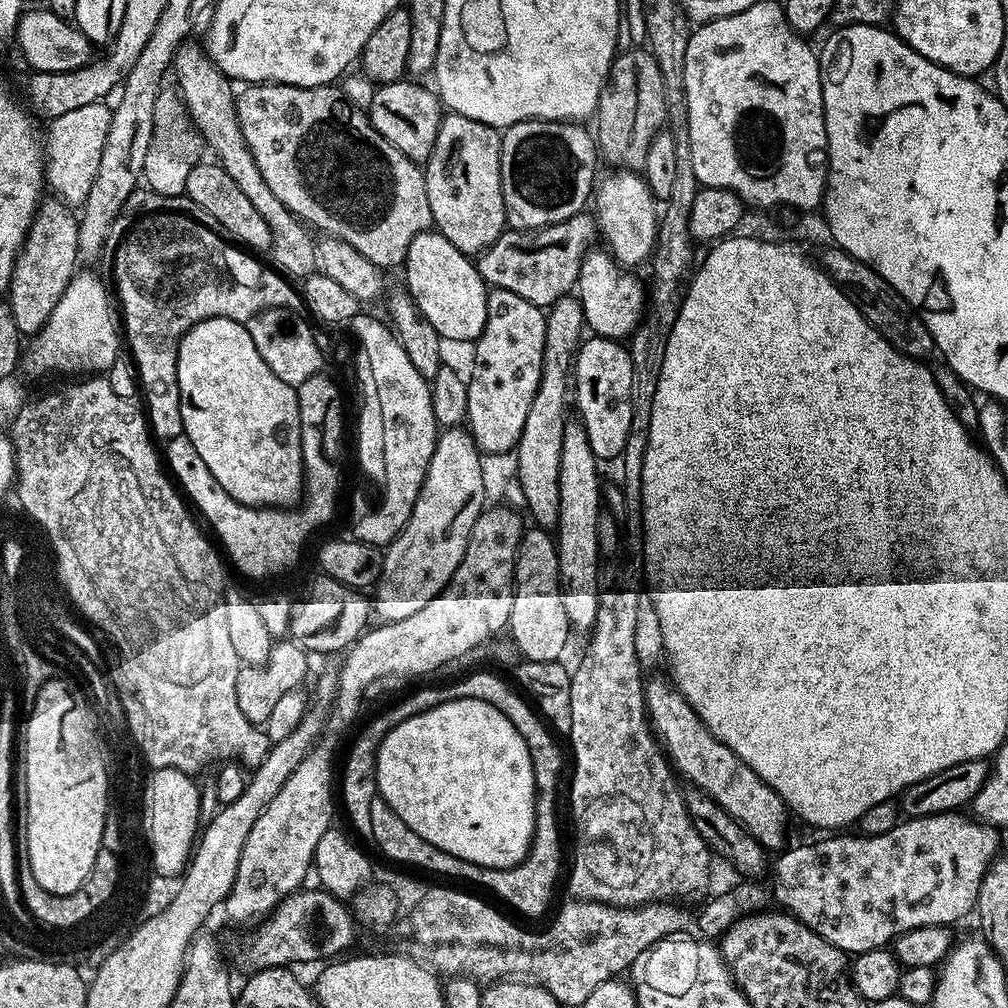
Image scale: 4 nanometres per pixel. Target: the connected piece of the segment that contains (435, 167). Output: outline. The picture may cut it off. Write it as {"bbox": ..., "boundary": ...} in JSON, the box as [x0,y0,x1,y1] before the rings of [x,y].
{"bbox":[423,115,506,256],"boundary":[[[445,115],[440,122],[434,150],[423,169],[435,231],[442,233],[467,256],[478,256],[506,231],[500,137],[497,129],[474,118]]]}

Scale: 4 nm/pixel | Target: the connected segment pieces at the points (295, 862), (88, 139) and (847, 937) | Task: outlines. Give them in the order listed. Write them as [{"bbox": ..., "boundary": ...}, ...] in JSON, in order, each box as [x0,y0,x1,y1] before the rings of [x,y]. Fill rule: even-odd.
[{"bbox":[226,738,334,924],"boundary":[[[328,738],[321,739],[316,747],[311,748],[298,764],[298,770],[286,778],[286,786],[268,803],[266,810],[254,822],[246,846],[242,846],[242,858],[238,862],[238,874],[234,878],[232,893],[226,901],[228,916],[236,924],[252,924],[255,920],[263,921],[284,903],[290,893],[297,891],[300,884],[310,876],[310,865],[313,863],[318,846],[318,838],[333,827],[332,796],[334,800],[334,780],[332,784],[332,744]]]},{"bbox":[44,102,112,206],"boundary":[[[101,102],[98,104],[91,104],[90,106],[81,106],[79,110],[70,110],[67,114],[62,114],[56,120],[51,121],[47,126],[48,132],[44,134],[44,178],[49,189],[52,188],[57,197],[63,200],[69,206],[83,205],[84,199],[90,194],[90,186],[94,186],[94,174],[98,174],[98,161],[102,158],[102,146],[106,146],[106,134],[110,134],[110,122],[112,121],[112,108],[107,103]]]},{"bbox":[772,811,1001,954],"boundary":[[[959,811],[914,816],[877,836],[832,834],[829,840],[820,840],[817,844],[789,847],[777,855],[781,856],[772,872],[772,896],[783,911],[801,920],[845,954],[888,948],[902,934],[922,926],[955,925],[955,920],[977,907],[983,876],[990,861],[1001,851],[1001,833],[997,829],[965,816]]]}]

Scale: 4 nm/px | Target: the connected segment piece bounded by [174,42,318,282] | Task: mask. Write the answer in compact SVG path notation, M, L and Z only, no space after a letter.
M185 42L176 50L176 59L174 61L174 73L176 72L176 80L178 92L183 99L184 107L190 117L191 123L194 125L195 131L198 133L201 141L213 152L215 163L222 166L222 170L226 170L226 174L230 174L230 178L237 186L242 189L242 194L246 194L247 200L252 203L258 210L258 214L262 214L262 218L266 218L266 226L270 226L270 238L272 246L270 249L271 267L275 268L281 276L287 276L296 282L303 282L305 278L317 271L318 261L316 258L317 241L312 240L313 233L310 231L309 225L305 224L299 216L295 216L292 211L285 206L276 195L274 190L270 190L270 185L266 182L266 178L262 178L262 170L258 170L258 162L254 162L254 156L250 150L250 146L246 142L246 138L240 129L240 123L236 117L236 98L237 93L232 92L234 88L233 81L222 74L222 70L218 70L218 66L214 66L214 62L207 54L203 47L200 48L193 42Z

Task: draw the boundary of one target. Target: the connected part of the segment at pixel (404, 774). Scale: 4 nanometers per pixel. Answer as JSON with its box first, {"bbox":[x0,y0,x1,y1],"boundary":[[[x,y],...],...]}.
{"bbox":[376,698,536,868],"boundary":[[[458,698],[408,716],[394,726],[376,751],[376,791],[418,834],[438,850],[483,868],[512,868],[521,864],[536,829],[536,783],[530,750],[514,730],[514,722],[489,702]]]}

